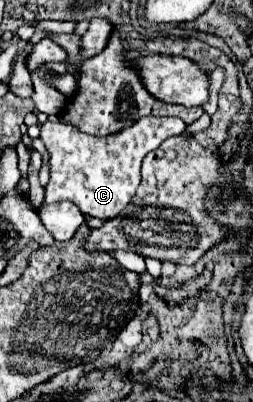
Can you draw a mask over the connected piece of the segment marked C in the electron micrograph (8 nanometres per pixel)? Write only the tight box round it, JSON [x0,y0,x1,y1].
[41,117,187,219]

